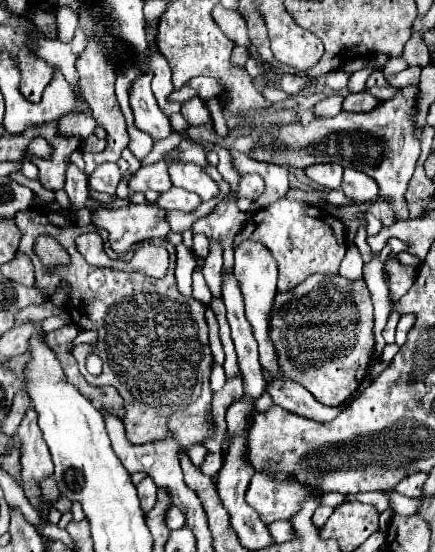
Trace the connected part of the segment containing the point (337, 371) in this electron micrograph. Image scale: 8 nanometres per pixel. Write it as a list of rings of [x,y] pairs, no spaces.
[[[311,275],[289,293],[277,293],[271,313],[271,337],[275,341],[283,377],[301,383],[319,403],[337,407],[343,405],[361,385],[367,365],[373,355],[373,303],[365,281],[345,281],[339,275]]]

